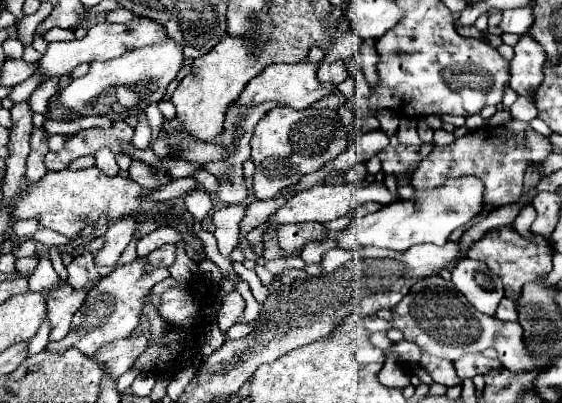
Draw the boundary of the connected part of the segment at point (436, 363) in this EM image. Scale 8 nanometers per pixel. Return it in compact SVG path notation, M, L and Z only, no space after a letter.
M423 353L421 355L421 369L425 369L433 377L435 383L443 383L447 387L461 383L461 379L455 373L455 367L447 359L433 359L427 353Z

